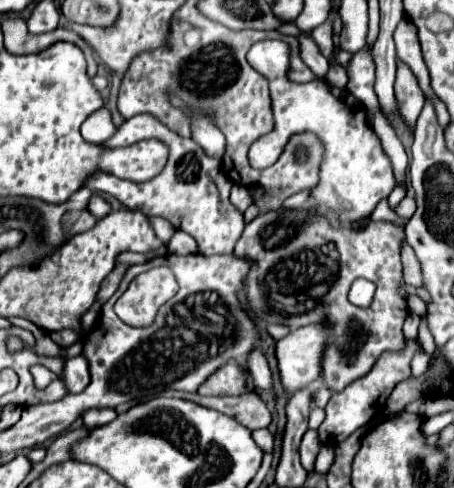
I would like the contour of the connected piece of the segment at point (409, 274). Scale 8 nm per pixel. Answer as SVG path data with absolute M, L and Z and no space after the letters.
M408 244L402 246L402 264L404 264L404 282L412 288L424 288L422 274L420 274L420 262Z

